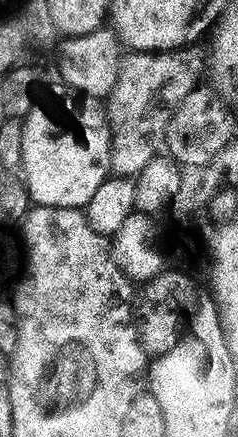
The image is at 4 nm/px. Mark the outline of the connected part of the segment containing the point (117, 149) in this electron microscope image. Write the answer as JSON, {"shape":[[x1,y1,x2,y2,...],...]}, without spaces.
{"shape":[[197,46,175,48,168,52,138,52,126,55,125,65,121,68,119,82,109,91,107,97,107,115,109,133,111,134,111,150,109,151,109,171,114,176,136,178,162,151,167,134,167,126,183,98,191,94,202,83,201,75,207,72,207,56]]}

